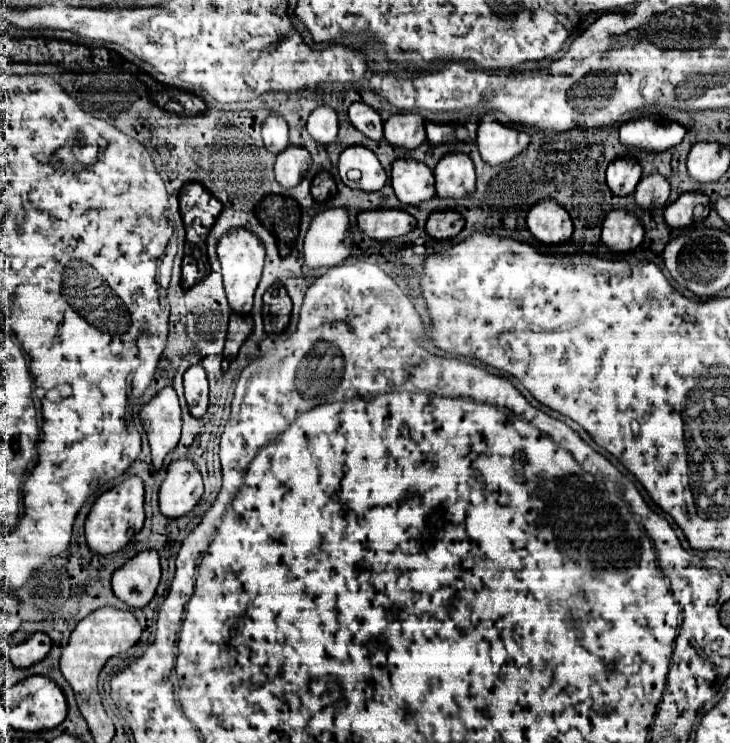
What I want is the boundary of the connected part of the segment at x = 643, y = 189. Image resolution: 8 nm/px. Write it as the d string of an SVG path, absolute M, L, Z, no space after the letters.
M659 174L643 176L641 182L637 184L633 196L635 196L635 204L639 208L643 208L643 210L659 210L669 200L669 182Z

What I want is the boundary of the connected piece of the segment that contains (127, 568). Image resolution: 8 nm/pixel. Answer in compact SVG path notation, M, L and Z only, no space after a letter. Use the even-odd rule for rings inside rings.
M145 550L113 574L113 592L129 608L145 608L153 600L159 580L159 556L155 550Z

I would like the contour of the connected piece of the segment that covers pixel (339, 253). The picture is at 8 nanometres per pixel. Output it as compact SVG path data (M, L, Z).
M329 208L319 212L305 236L303 260L311 270L333 268L343 264L351 254L349 218L345 208Z

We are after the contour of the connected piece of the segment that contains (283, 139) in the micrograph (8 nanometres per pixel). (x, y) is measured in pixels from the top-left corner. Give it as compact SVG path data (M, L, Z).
M271 116L263 124L263 142L271 154L279 154L289 146L289 130L287 122L281 116Z

